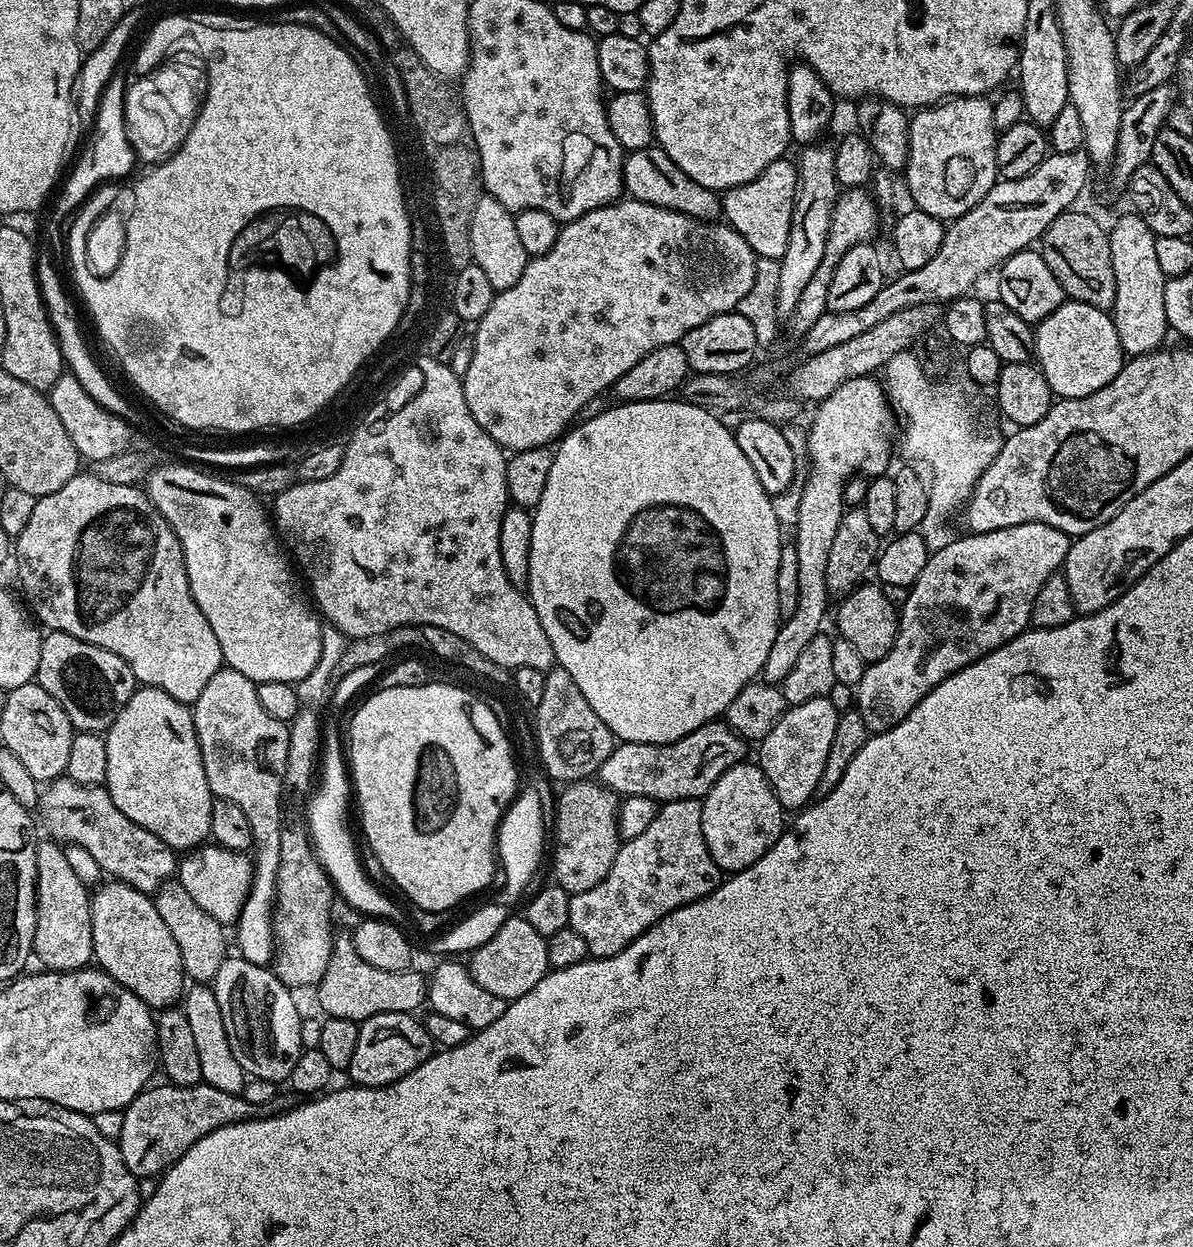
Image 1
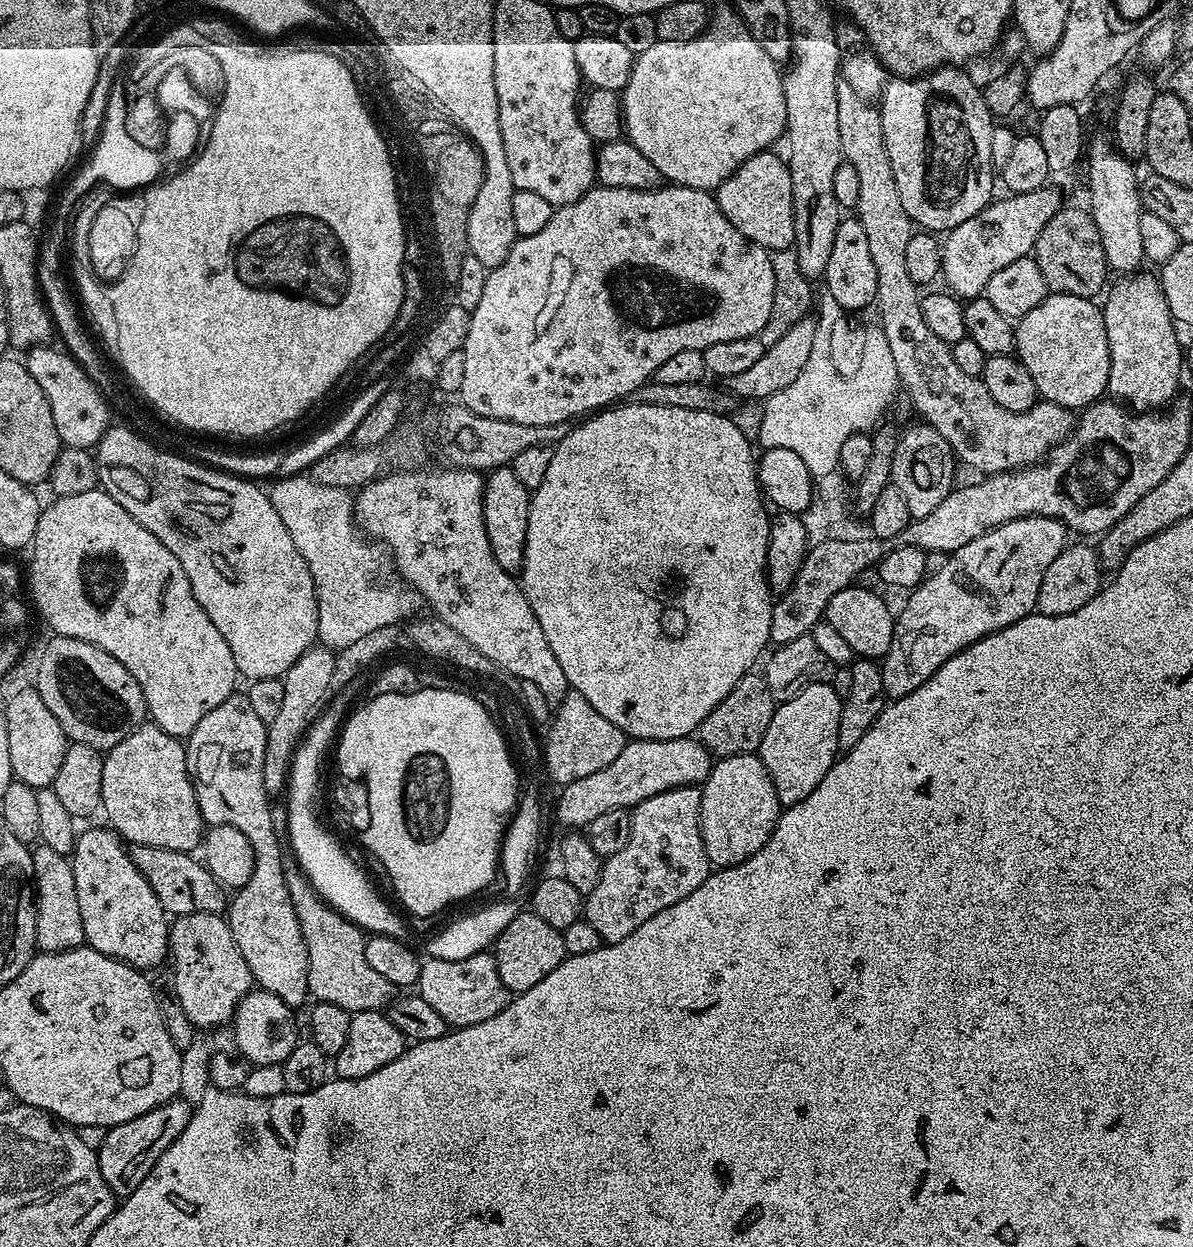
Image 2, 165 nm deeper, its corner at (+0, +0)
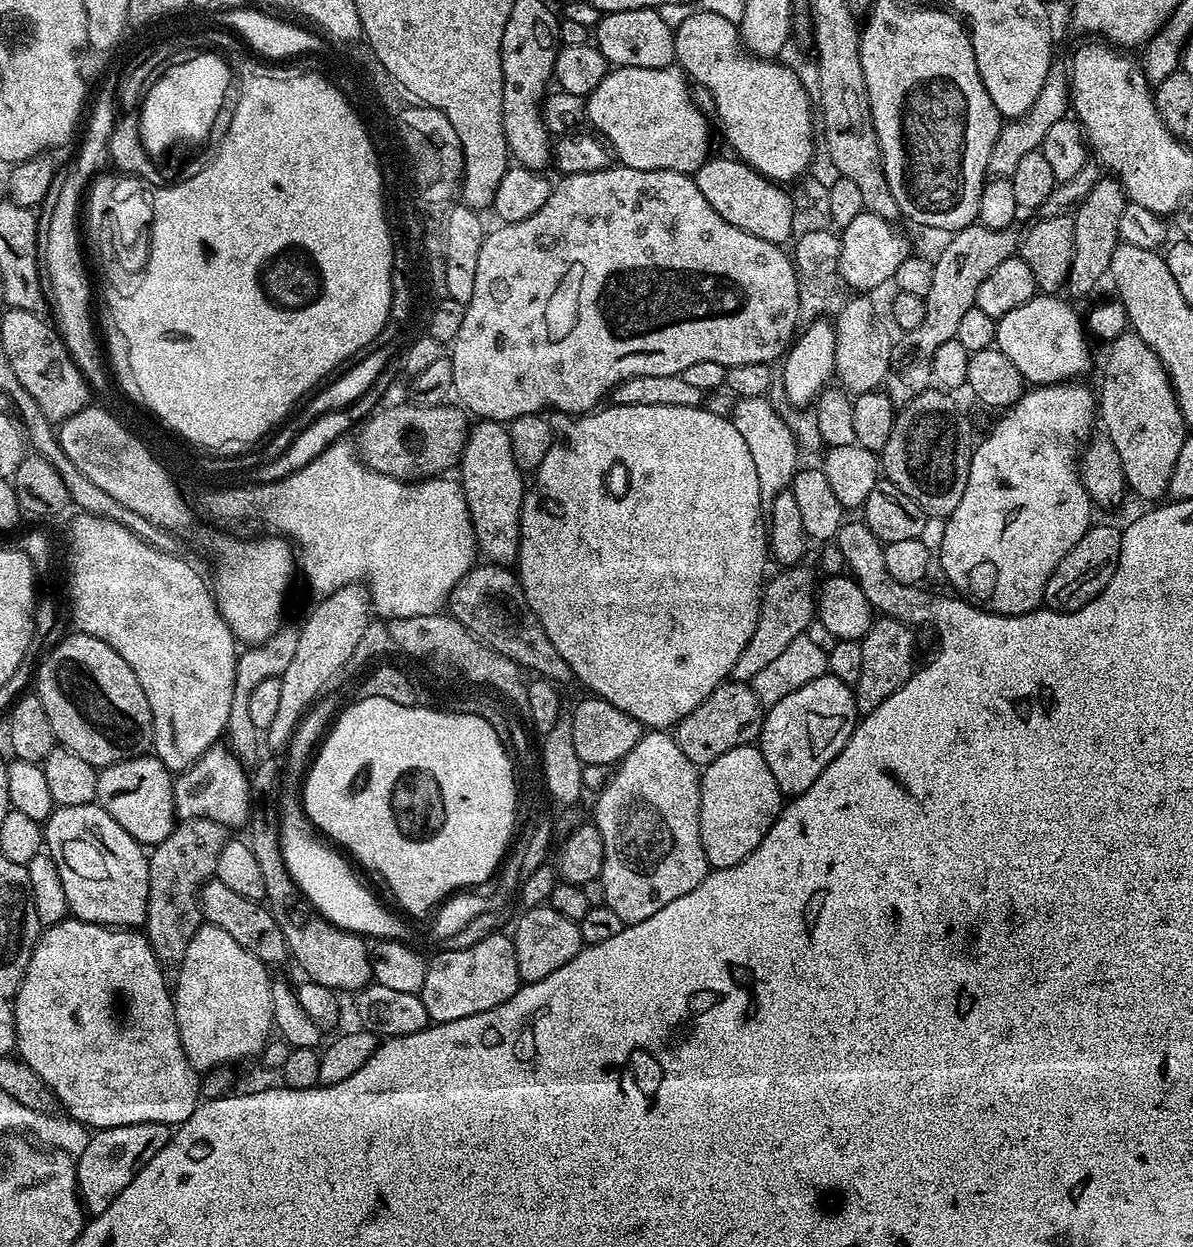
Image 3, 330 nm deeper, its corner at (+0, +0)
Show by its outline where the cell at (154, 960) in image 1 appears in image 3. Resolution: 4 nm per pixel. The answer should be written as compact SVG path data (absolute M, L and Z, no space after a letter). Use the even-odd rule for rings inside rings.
M99 803L86 806L56 806L48 820L43 821L44 843L48 856L58 866L58 874L62 877L62 887L66 889L66 902L69 913L77 920L85 920L91 924L104 924L107 928L126 928L136 930L143 925L148 905L148 857L142 845Z

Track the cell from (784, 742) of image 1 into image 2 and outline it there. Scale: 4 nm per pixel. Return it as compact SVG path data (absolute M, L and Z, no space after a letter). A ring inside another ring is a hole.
M811 684L794 694L794 698L777 703L776 713L774 718L770 718L770 727L762 738L758 755L784 808L814 794L814 790L818 790L818 782L826 778L836 763L841 751L838 722L842 718L843 705L843 699L835 693L831 684Z

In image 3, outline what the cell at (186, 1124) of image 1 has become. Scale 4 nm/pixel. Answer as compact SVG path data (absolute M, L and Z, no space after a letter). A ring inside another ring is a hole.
M138 1122L130 1126L114 1126L113 1128L102 1128L91 1133L89 1146L83 1150L76 1161L76 1191L80 1193L83 1207L89 1217L102 1214L106 1206L110 1206L112 1199L166 1146L170 1139L170 1128L167 1124L158 1122Z

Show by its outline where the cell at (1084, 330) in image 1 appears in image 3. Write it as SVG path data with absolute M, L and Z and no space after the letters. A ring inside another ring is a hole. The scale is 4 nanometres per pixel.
M1037 294L1030 302L997 319L995 347L1006 354L1014 366L1018 366L1018 374L1022 374L1029 385L1075 381L1083 377L1080 375L1092 360L1088 353L1089 337L1086 335L1085 321L1067 304L1067 299L1060 298L1056 294Z

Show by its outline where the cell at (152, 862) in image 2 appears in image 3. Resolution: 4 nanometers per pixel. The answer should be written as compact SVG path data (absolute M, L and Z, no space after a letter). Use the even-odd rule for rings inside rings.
M215 878L208 880L200 887L200 915L205 921L230 934L238 946L242 946L247 952L253 952L265 966L280 964L289 959L286 938L282 938L282 930L278 930L278 922L274 922L272 913L259 900L242 898L242 894L234 894Z

